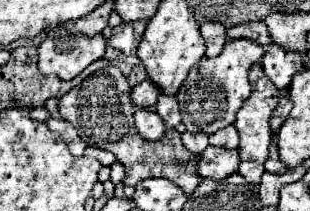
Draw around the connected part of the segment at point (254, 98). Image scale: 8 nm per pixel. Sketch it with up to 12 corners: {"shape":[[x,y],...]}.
{"shape":[[250,69],[252,95],[238,111],[234,127],[240,173],[260,183],[272,139],[268,119],[278,105],[278,89]]}

